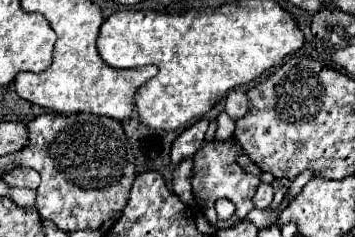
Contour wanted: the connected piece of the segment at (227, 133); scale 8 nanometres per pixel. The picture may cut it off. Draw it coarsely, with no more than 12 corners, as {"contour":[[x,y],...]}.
{"contour":[[223,111],[217,117],[215,139],[223,141],[233,135],[235,121]]}

